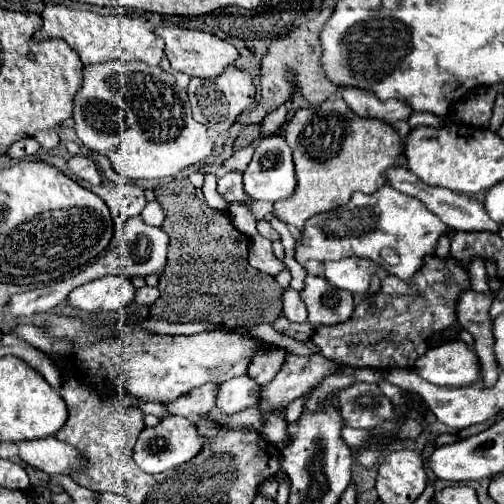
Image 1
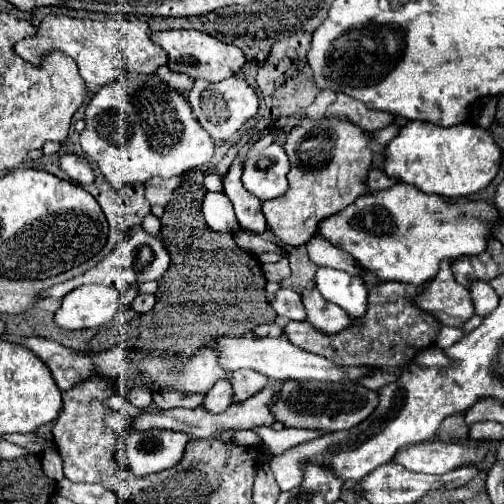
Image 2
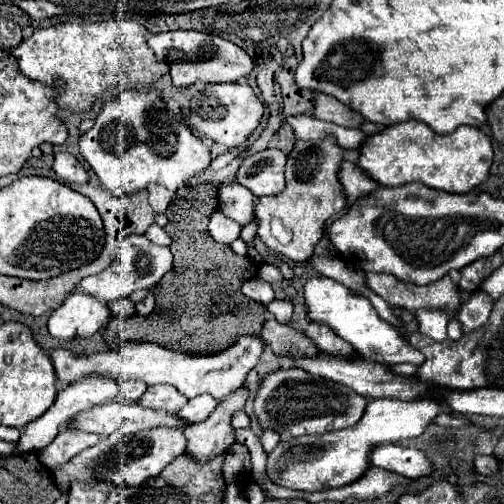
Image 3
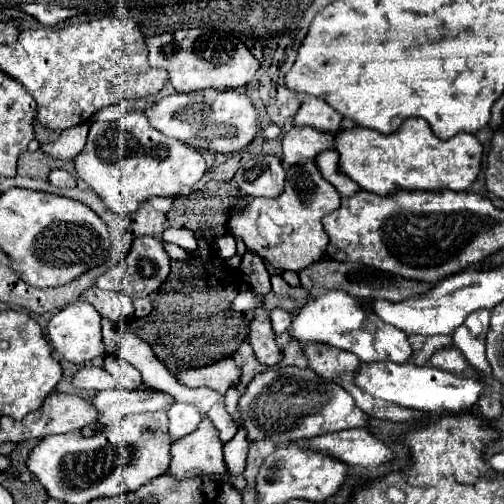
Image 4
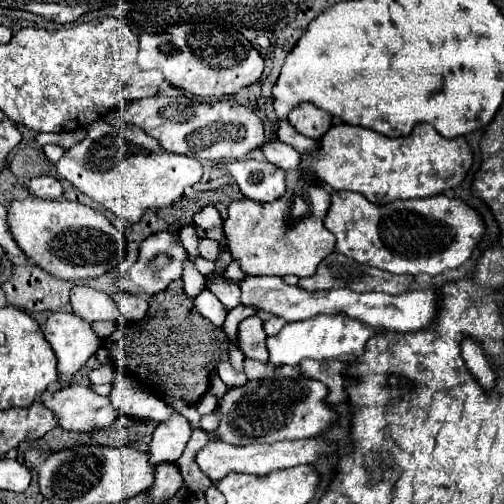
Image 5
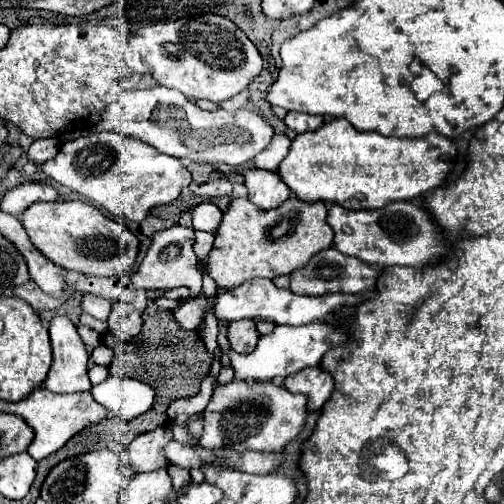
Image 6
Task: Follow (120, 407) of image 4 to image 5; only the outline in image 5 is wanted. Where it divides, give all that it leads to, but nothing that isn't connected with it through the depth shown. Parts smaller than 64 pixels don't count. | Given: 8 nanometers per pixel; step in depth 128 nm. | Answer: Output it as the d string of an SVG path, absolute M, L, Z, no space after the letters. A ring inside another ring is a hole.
M82 386L58 390L52 400L44 402L44 406L56 414L64 430L72 432L110 428L116 420L116 408L110 404L110 398Z

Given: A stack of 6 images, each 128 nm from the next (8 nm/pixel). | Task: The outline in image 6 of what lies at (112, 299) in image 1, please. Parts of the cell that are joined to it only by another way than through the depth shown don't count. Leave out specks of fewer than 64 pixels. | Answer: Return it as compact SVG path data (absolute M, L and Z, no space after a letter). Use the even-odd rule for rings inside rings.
M54 316L50 320L48 332L52 340L54 360L46 376L44 388L58 394L88 392L92 388L86 368L88 352L76 326L66 316Z

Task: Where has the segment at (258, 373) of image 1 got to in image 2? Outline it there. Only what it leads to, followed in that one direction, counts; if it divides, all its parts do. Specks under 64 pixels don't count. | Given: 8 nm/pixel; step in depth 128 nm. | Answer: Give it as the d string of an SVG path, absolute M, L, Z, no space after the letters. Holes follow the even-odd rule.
M242 370L242 372L236 372L232 382L234 382L234 388L236 388L236 402L240 402L240 400L246 400L248 396L252 396L254 392L260 392L268 384L268 376L264 376L264 374L244 374L244 370Z

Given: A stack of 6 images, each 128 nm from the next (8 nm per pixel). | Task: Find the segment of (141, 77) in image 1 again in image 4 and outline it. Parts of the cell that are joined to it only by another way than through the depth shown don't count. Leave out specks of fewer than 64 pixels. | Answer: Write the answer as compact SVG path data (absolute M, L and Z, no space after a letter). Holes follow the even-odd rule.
M128 110L126 116L118 122L92 122L88 142L84 150L76 156L76 176L88 182L90 188L102 196L104 204L108 204L118 214L134 212L140 202L148 200L150 196L178 196L190 186L194 186L204 174L204 156L190 144L178 138L168 138L162 132L154 130L142 110Z

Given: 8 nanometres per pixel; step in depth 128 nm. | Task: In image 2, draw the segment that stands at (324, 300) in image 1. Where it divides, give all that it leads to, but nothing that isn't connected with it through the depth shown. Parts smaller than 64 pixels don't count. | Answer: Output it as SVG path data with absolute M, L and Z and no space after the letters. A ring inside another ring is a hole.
M312 288L306 296L302 296L304 300L304 308L306 308L306 320L326 332L326 334L336 334L340 330L344 330L350 320L348 320L348 312L344 312L340 306L324 300L324 296L320 296L320 292L316 292L316 288Z

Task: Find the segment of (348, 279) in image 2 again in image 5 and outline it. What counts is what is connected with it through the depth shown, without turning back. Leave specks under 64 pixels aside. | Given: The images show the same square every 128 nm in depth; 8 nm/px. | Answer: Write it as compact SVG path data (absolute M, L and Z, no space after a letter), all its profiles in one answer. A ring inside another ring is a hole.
M344 312L318 314L302 322L290 322L278 334L268 336L266 340L266 348L270 352L268 362L274 366L282 366L282 364L296 366L304 358L312 358L312 360L330 360L330 358L348 360L354 356L358 358L364 354L364 346L372 336L376 336L374 328L368 328L368 324L346 316Z

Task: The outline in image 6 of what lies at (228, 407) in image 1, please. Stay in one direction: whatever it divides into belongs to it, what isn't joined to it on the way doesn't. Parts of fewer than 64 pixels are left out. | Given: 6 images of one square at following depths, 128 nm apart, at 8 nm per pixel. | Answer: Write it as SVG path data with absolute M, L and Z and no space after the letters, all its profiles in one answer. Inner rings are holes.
M158 426L152 432L140 434L128 448L124 450L124 460L130 462L134 472L150 472L158 468L168 468L168 460L164 456L164 448L172 442L172 428Z

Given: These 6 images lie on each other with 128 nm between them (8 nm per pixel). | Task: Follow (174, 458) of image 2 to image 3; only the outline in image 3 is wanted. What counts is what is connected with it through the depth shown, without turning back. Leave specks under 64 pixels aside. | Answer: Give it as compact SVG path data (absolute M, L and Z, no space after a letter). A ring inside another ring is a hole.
M150 428L124 436L114 432L112 436L100 440L96 446L86 448L74 456L68 464L54 472L56 484L70 484L72 480L112 480L118 486L140 486L148 478L160 474L176 456L186 450L186 438L182 430L176 428Z

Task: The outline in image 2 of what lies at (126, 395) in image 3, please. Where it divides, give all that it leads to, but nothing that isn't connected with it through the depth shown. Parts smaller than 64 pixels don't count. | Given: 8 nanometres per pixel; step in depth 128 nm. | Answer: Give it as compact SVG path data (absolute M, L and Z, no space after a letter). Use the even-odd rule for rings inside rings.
M130 390L130 392L128 392L128 400L130 400L134 406L144 408L144 410L154 404L154 402L152 402L152 394L146 392L146 390Z

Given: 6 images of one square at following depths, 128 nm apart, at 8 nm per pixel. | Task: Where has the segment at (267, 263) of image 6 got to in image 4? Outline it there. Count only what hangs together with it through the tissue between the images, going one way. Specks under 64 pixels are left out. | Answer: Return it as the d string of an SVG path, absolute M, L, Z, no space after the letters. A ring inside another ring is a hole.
M304 160L290 166L286 188L276 198L252 198L244 214L230 218L230 234L244 240L246 248L260 254L270 266L280 270L296 270L318 262L328 246L328 234L322 230L322 218L340 208L340 194L328 184L316 160Z

